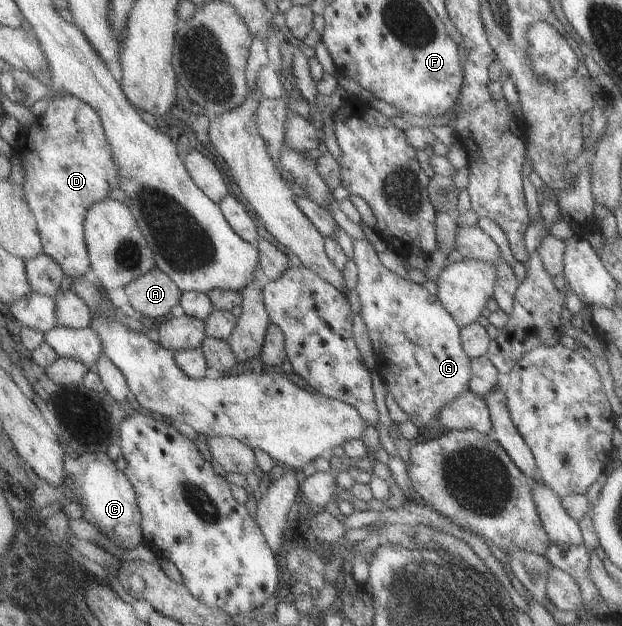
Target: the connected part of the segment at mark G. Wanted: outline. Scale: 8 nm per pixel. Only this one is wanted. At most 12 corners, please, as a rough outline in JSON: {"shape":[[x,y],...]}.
{"shape":[[353,239],[375,369],[424,429],[468,390],[439,298]]}

